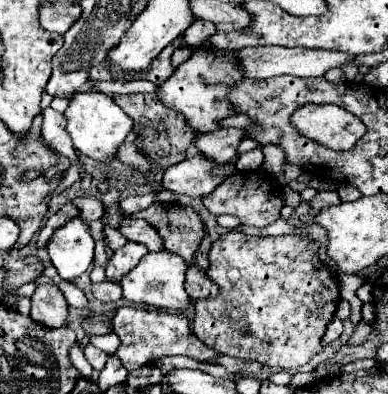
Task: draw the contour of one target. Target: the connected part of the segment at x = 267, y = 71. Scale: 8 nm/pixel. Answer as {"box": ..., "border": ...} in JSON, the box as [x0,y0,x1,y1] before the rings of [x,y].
{"box":[238,47,356,79],"border":[[[248,47],[238,53],[242,59],[242,67],[246,77],[250,79],[270,79],[278,75],[296,75],[296,77],[322,77],[328,69],[344,67],[344,65],[356,65],[356,57],[344,51],[332,51],[332,49],[304,49],[304,47]]]}

